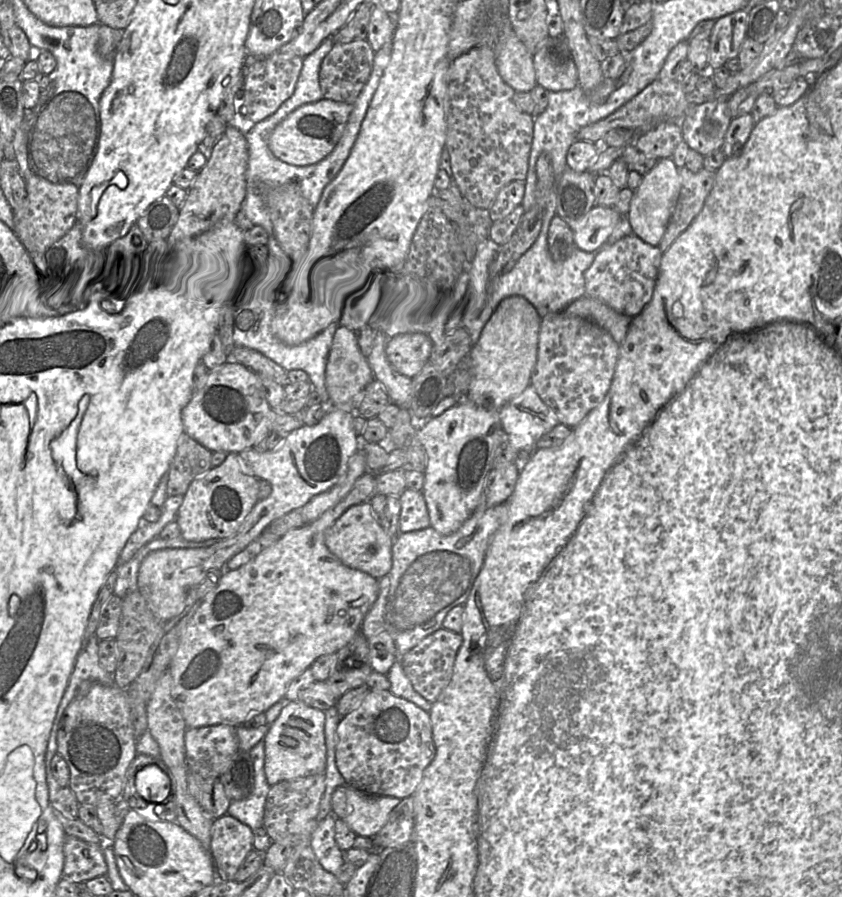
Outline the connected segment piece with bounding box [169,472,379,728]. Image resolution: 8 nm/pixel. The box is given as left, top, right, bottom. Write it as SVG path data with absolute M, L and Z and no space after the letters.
M365 472L354 484L347 495L333 508L326 511L315 521L294 528L286 532L273 545L265 548L249 563L235 570L224 570L218 586L202 600L192 618L186 625L177 648L170 663L169 671L172 677L171 694L186 724L186 728L199 728L213 725L229 725L237 727L253 714L264 712L278 701L284 700L290 682L320 656L338 652L360 630L364 617L375 602L379 592L378 579L369 574L352 569L344 565L326 547L324 535L329 527L350 507L369 501L374 493L376 474Z

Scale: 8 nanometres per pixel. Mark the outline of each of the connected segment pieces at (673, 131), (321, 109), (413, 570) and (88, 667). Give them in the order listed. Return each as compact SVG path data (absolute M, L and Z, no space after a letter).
M664 122L635 139L635 147L641 153L655 159L671 158L677 145L683 140L679 122Z
M321 99L300 106L270 133L267 146L273 157L290 166L303 168L318 164L335 148L341 138L353 105Z
M495 506L486 510L475 510L473 514L454 533L442 535L432 527L399 533L392 545L390 587L384 614L384 627L394 641L397 658L388 673L389 691L402 697L427 713L432 704L423 698L412 686L402 668L402 657L425 637L442 628L447 613L455 606L463 605L468 598L473 583L483 565L491 540L505 520L505 506Z
M93 635L77 655L68 685L53 721L45 754L45 761L52 761L52 758L57 753L57 732L59 724L67 706L75 698L76 690L81 682L84 680L91 680L92 682L98 682L104 685L114 685L113 674L107 673L99 663L98 642L97 636Z

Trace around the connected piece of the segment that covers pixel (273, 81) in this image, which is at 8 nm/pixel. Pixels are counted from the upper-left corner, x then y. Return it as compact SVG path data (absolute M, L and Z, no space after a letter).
M273 53L243 66L243 103L239 113L255 124L272 115L292 95L302 67L303 58Z

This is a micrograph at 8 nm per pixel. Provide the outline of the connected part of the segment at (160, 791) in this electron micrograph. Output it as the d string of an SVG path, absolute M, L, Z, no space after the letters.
M150 764L137 772L135 785L138 793L146 800L162 803L171 792L171 778L157 764Z

